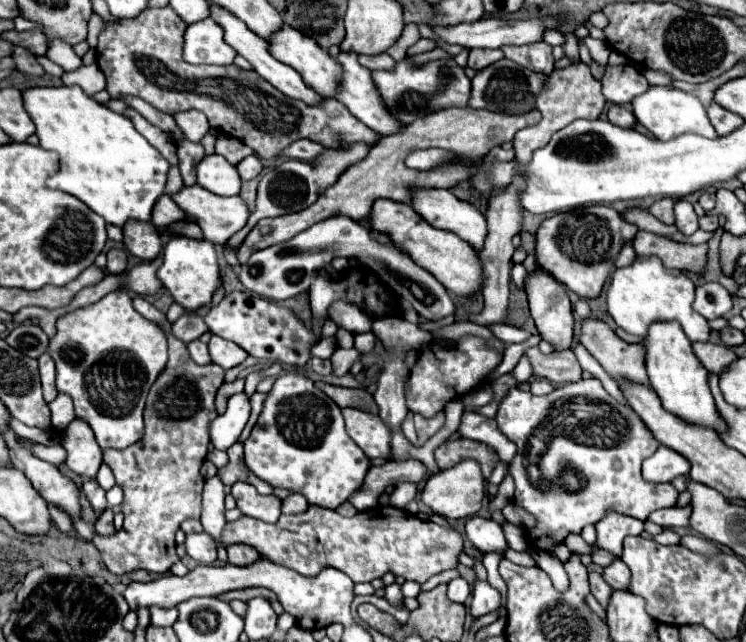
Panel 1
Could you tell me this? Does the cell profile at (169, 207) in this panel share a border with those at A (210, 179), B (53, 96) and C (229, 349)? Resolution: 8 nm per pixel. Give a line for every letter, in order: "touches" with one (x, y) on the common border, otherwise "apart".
A: apart
B: touches (153, 205)
C: apart

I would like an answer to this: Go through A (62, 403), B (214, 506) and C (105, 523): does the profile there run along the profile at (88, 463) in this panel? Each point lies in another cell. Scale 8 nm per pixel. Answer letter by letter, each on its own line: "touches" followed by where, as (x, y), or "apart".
A: touches (67, 424)
B: apart
C: apart

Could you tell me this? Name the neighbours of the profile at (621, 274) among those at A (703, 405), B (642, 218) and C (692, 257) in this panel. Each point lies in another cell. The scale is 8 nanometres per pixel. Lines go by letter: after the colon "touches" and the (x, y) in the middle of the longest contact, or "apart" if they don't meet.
A: touches (669, 321)
B: apart
C: touches (661, 262)

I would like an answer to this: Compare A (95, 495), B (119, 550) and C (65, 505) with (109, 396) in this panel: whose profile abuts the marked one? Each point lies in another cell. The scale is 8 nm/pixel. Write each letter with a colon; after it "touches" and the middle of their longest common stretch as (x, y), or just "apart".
A: apart
B: touches (146, 395)
C: apart

